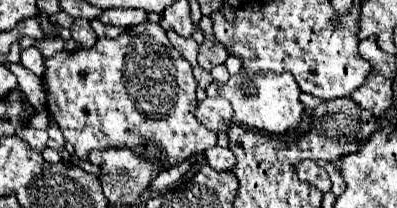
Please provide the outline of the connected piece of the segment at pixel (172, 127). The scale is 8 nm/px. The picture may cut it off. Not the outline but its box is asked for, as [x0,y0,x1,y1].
[45,22,235,170]

